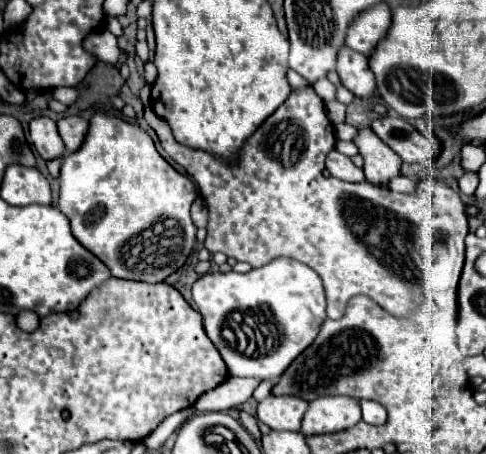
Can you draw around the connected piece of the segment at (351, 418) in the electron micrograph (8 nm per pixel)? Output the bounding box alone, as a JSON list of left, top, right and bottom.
[301,396,361,436]

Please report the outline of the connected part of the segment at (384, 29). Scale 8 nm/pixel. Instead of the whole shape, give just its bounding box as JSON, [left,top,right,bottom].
[347,2,391,56]

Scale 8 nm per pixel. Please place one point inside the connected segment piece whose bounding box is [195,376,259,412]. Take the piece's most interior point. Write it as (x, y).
(235, 391)

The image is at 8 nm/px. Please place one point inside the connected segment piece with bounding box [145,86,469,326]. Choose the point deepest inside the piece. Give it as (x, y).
(272, 201)

